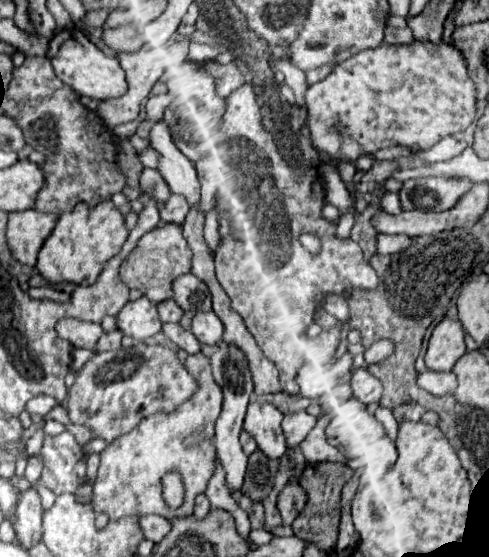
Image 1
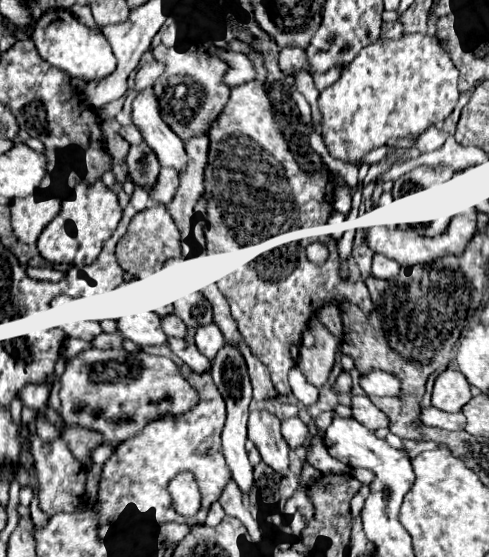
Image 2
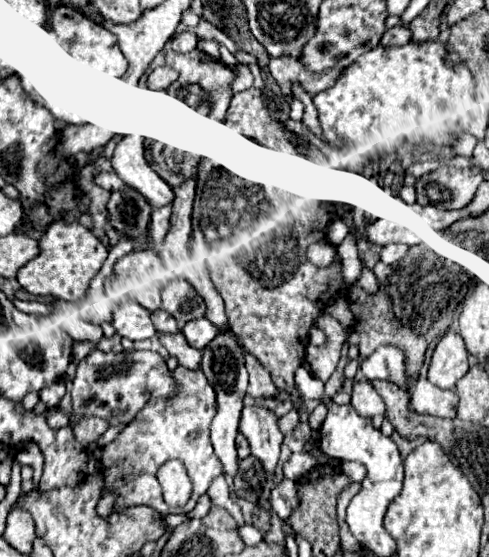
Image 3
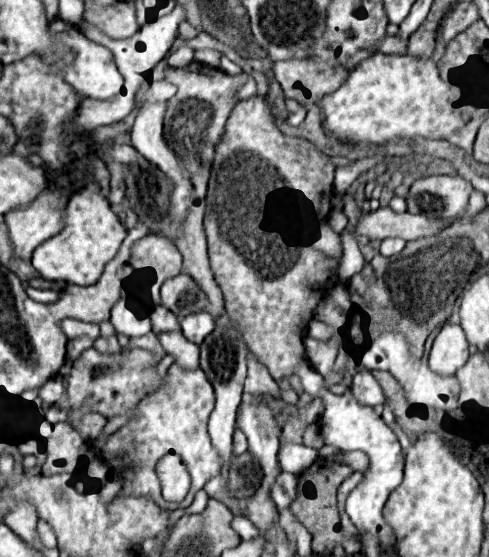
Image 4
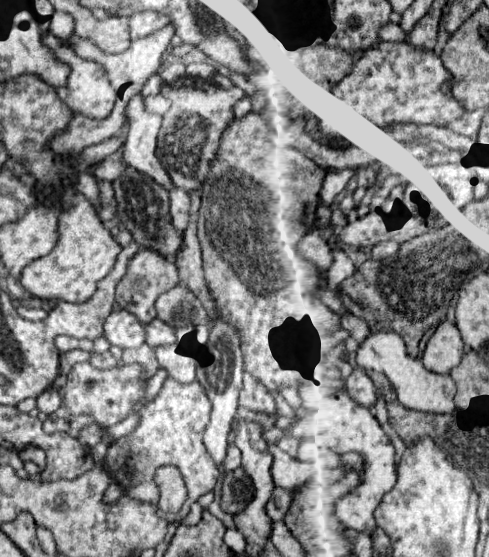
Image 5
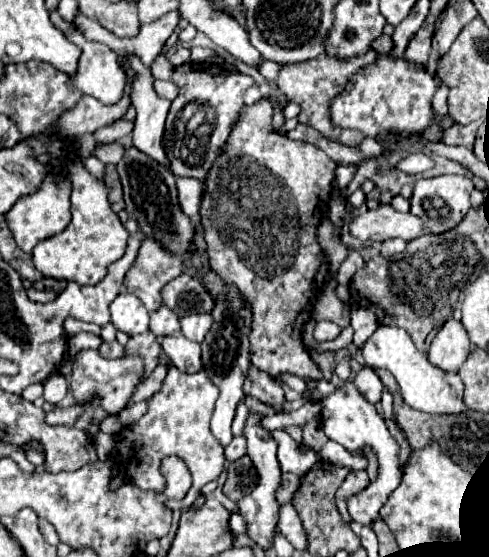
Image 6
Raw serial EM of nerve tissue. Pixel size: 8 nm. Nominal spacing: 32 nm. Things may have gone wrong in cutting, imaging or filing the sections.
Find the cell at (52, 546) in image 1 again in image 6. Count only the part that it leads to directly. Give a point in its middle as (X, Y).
(117, 525)

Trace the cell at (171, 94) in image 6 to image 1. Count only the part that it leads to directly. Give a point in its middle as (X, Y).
(159, 104)

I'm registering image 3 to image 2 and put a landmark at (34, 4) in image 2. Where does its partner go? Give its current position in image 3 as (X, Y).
(43, 0)

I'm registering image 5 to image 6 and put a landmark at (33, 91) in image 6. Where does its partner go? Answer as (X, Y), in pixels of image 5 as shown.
(24, 109)

